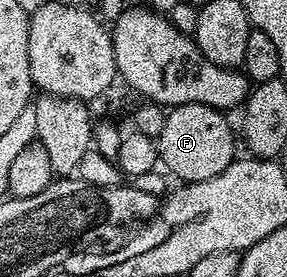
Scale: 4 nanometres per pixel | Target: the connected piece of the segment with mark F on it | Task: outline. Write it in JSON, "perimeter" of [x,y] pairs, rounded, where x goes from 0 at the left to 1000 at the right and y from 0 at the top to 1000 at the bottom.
{"perimeter":[[[613,375],[606,386],[582,404],[582,422],[575,426],[575,469],[561,469],[561,484],[551,498],[551,527],[554,527],[554,574],[561,581],[564,603],[582,603],[589,617],[599,621],[603,632],[624,646],[624,657],[676,657],[683,650],[725,650],[728,643],[742,643],[756,628],[770,628],[794,606],[805,592],[805,581],[822,574],[826,549],[819,549],[819,505],[826,520],[826,491],[805,480],[805,448],[787,433],[780,408],[756,390],[732,390],[728,383],[714,383],[711,375]]]}

